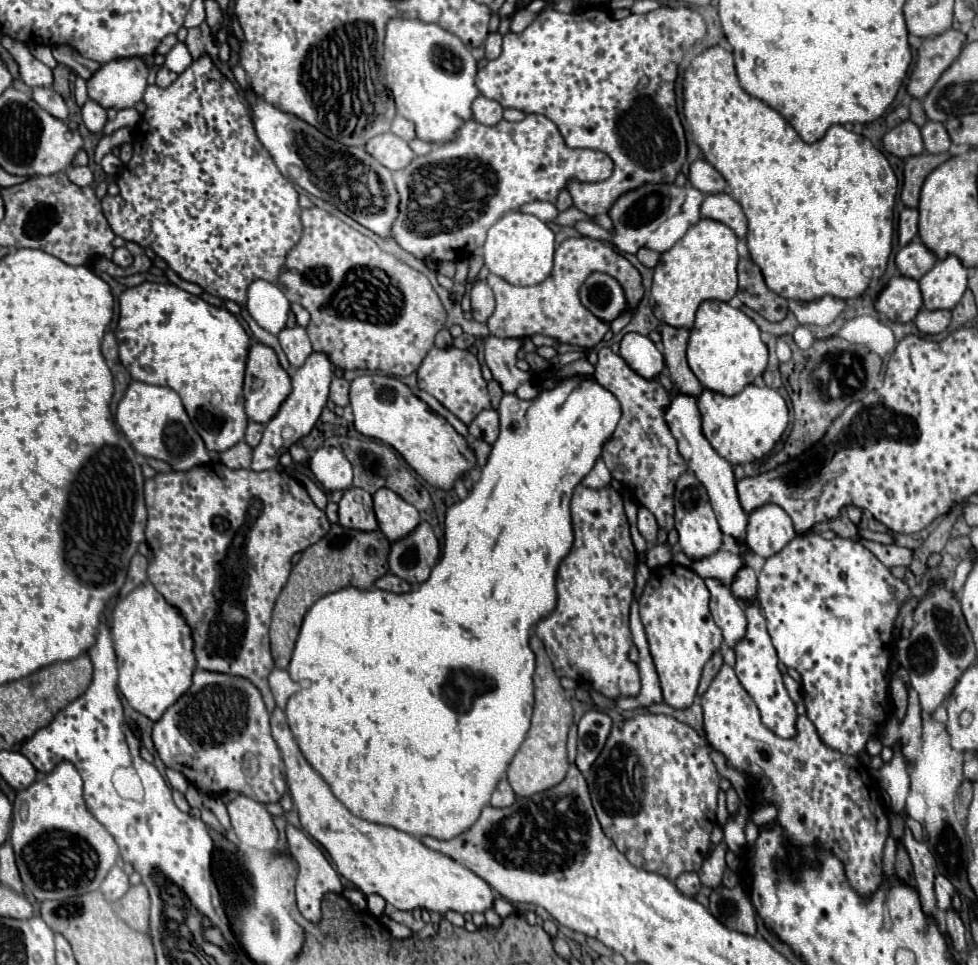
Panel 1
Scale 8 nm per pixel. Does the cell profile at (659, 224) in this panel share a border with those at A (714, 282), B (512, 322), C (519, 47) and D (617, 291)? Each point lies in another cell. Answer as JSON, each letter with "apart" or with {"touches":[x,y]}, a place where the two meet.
{"A":{"touches":[681,236]},"B":{"touches":[615,248]},"C":{"touches":[636,187]},"D":"apart"}

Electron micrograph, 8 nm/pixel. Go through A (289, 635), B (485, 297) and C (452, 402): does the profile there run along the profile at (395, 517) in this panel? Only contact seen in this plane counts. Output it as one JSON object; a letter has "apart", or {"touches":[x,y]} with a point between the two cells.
{"A":{"touches":[385,536]},"B":"apart","C":"apart"}

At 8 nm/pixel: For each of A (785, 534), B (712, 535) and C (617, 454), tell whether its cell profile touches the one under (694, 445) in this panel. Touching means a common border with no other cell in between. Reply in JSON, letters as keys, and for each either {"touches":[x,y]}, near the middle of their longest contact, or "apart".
{"A":{"touches":[745,530]},"B":{"touches":[708,498]},"C":{"touches":[672,434]}}

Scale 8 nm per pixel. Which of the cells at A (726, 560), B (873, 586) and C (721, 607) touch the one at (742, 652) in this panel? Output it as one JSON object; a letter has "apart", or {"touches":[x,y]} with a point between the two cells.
{"A":{"touches":[734,574]},"B":{"touches":[765,621]},"C":{"touches":[743,611]}}

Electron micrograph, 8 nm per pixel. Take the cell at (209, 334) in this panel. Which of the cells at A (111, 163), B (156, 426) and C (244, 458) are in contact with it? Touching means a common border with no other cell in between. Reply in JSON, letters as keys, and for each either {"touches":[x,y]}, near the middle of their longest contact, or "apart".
{"A":"apart","B":{"touches":[183,407]},"C":{"touches":[230,447]}}

